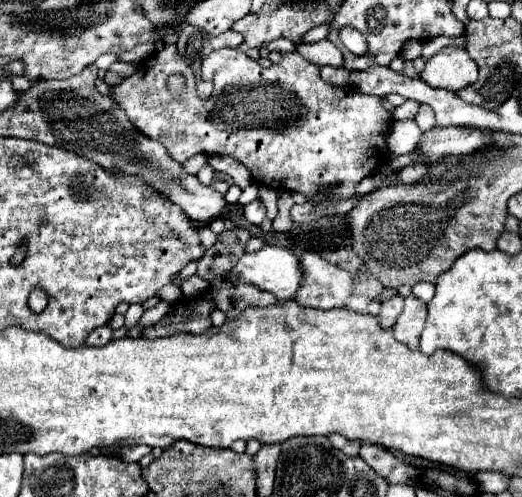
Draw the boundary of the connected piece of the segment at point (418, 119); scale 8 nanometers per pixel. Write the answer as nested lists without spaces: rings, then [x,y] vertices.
[[[421,105],[419,111],[417,111],[417,115],[415,115],[415,123],[419,127],[423,127],[423,131],[427,131],[429,127],[435,127],[435,113],[433,113],[433,109]]]

